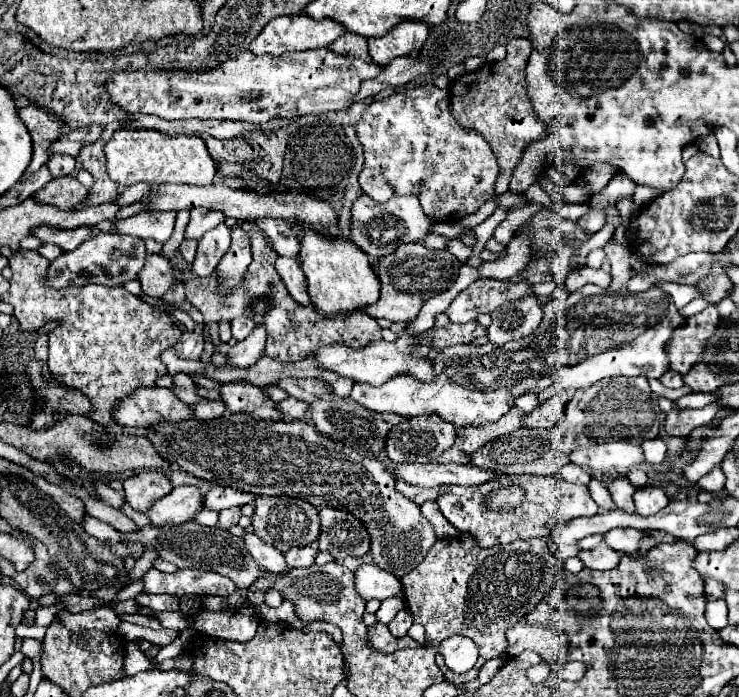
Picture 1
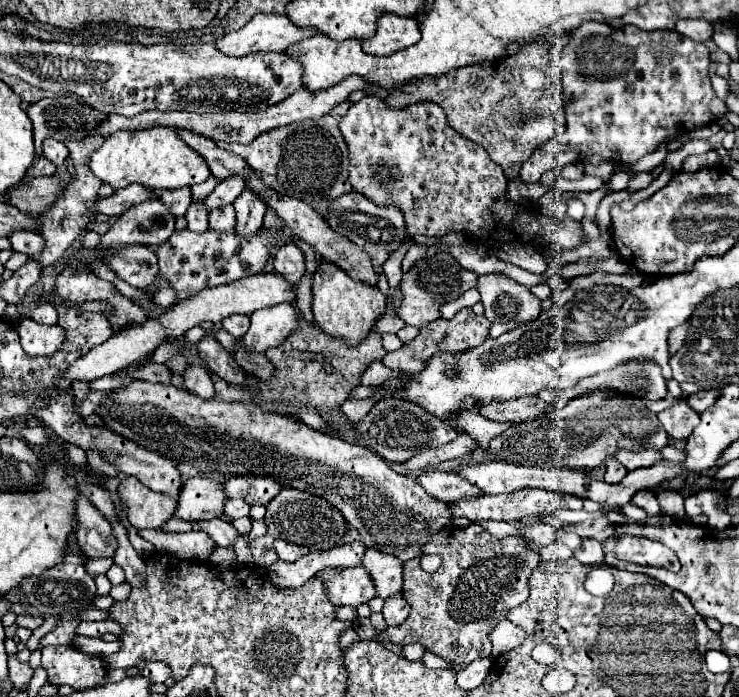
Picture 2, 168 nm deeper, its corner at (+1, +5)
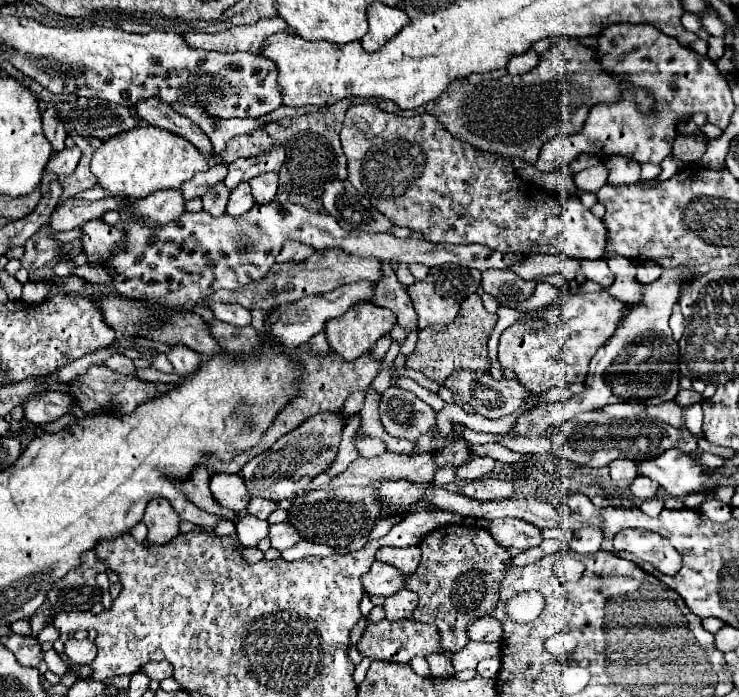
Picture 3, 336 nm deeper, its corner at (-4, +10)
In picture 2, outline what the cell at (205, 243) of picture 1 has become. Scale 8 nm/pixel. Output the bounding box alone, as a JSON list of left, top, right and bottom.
[209,205,235,231]

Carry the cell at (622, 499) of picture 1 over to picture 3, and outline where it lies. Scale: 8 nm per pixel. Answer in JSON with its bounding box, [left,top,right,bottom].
[608,460,636,480]

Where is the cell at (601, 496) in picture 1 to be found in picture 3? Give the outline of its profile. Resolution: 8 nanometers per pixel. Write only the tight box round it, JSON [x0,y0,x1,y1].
[640,498,664,518]

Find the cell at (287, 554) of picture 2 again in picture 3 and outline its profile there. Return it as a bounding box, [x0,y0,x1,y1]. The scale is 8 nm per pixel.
[268,522,300,552]

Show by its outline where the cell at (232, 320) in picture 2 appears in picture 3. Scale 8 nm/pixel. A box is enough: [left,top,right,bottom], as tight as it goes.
[212,302,252,326]

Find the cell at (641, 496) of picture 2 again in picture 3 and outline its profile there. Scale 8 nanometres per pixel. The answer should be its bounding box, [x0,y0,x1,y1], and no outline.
[630,476,658,500]

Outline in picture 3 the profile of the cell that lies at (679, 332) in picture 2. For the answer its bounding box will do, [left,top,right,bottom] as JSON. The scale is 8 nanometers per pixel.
[670,310,684,340]

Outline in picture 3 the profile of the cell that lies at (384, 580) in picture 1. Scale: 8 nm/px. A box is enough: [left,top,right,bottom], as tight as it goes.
[376,546,420,576]

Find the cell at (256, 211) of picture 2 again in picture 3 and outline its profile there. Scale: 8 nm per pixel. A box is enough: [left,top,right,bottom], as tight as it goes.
[250,174,278,204]

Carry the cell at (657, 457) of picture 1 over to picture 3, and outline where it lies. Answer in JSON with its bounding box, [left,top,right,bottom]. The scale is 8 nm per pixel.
[696,452,722,470]

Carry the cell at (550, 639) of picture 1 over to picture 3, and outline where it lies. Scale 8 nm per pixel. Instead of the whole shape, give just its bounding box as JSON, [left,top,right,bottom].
[468,616,504,642]

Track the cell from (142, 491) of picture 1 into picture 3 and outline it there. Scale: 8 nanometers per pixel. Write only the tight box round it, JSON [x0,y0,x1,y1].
[142,498,180,544]

